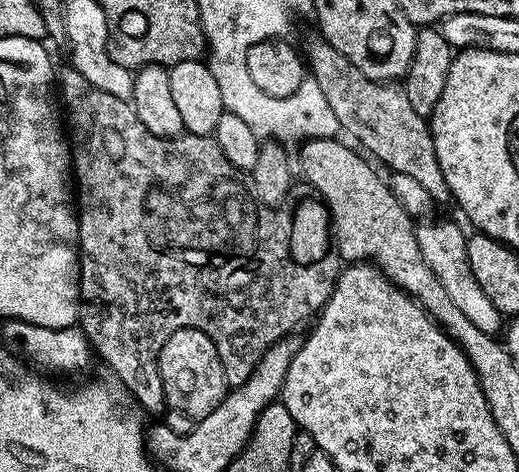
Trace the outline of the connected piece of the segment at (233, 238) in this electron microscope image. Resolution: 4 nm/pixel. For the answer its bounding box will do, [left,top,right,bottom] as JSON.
[58,66,342,413]

